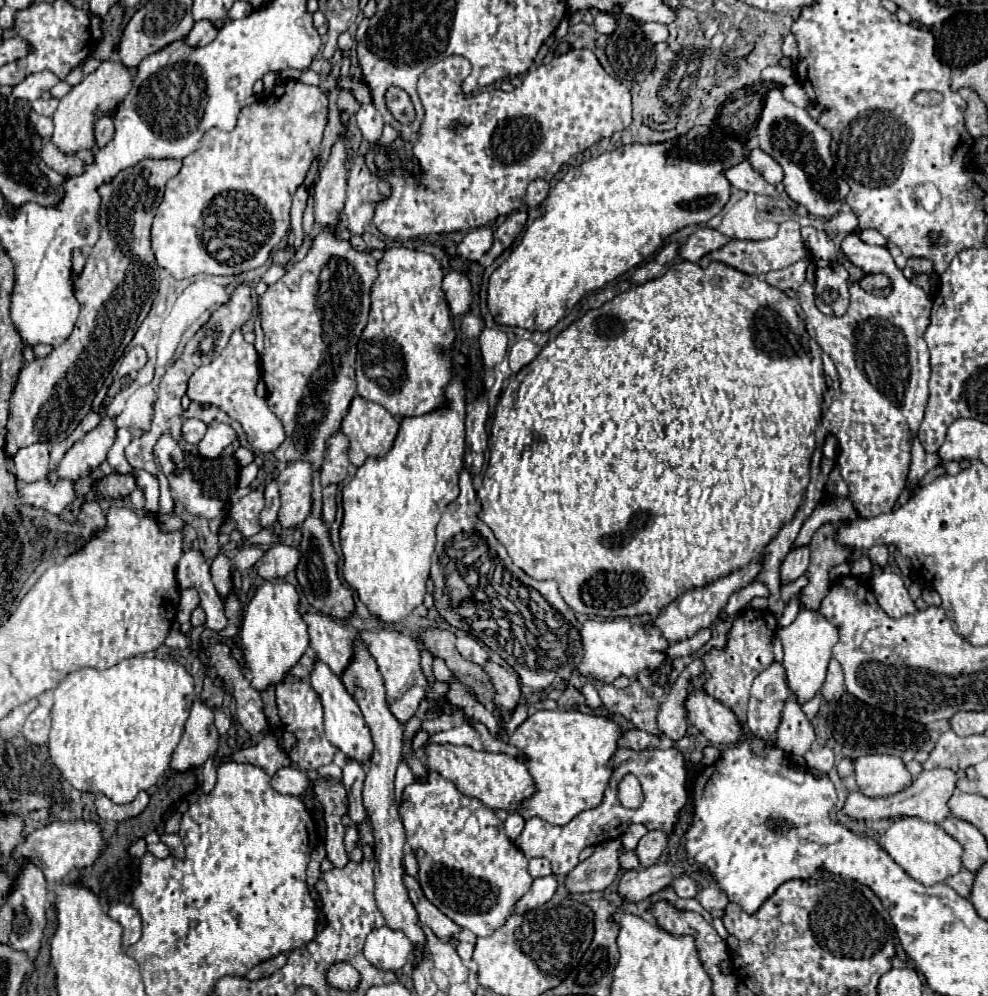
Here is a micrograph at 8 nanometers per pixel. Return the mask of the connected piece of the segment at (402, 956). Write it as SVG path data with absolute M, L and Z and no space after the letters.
M388 926L376 928L368 934L364 944L364 956L376 968L384 970L400 970L412 954L412 942L400 930L392 930Z

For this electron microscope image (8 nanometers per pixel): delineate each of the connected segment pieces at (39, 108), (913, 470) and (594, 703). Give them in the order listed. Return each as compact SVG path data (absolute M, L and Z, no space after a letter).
M40 98L40 100L32 102L30 106L32 106L34 112L38 112L38 114L42 114L42 116L52 116L52 114L56 112L56 108L58 108L58 102L60 102L58 98L50 98L50 100Z
M914 438L912 442L912 464L910 464L910 472L908 472L908 488L914 488L928 470L940 466L942 460L936 454L926 454L920 440Z
M588 682L588 684L584 684L582 686L582 690L580 690L582 694L584 694L584 698L586 698L586 704L590 706L590 708L598 708L602 702L600 702L600 696L598 696L598 690Z

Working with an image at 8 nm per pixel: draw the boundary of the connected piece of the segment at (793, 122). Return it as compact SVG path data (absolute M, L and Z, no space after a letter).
M772 88L766 94L766 104L762 108L756 138L760 148L770 154L784 170L784 190L786 194L802 204L810 214L820 218L830 218L838 214L844 198L848 194L848 184L838 180L834 174L834 162L830 156L830 132L822 128L804 108L790 104L780 88Z

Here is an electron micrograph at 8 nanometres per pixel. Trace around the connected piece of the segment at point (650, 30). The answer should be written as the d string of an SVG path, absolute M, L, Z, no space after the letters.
M648 22L648 24L644 24L644 32L648 34L648 38L652 42L664 42L668 38L668 26L664 26L664 24Z

